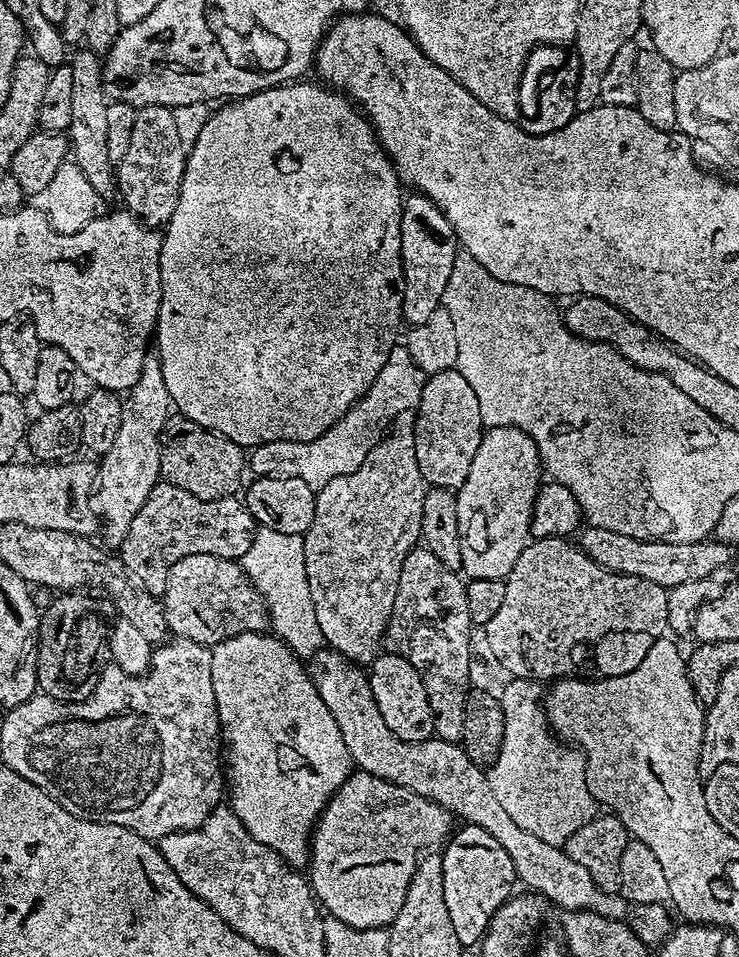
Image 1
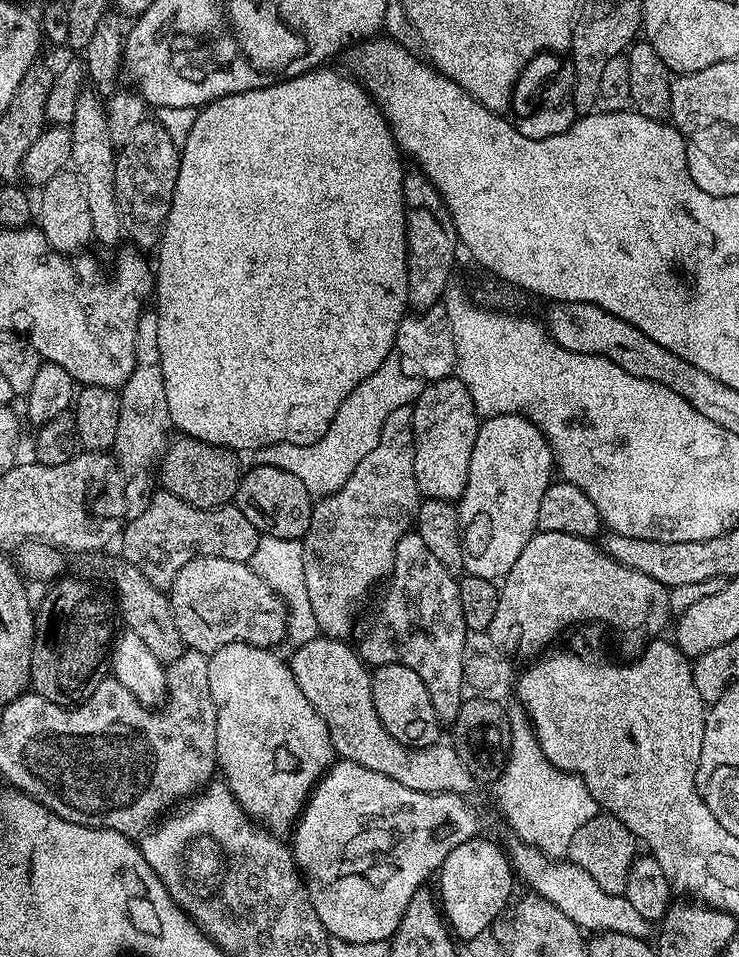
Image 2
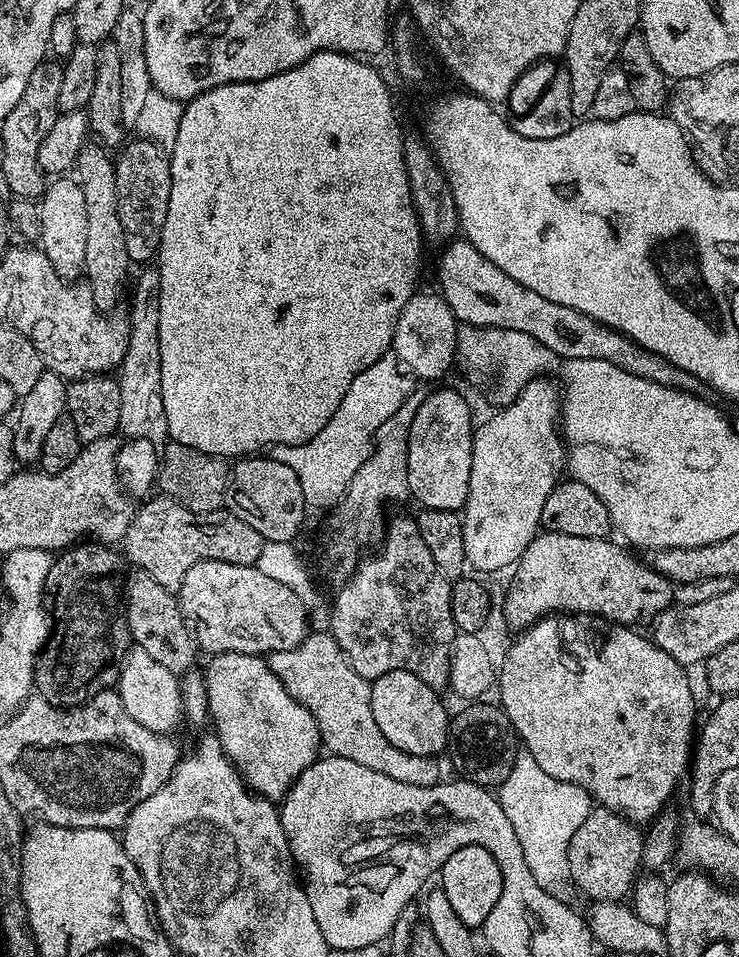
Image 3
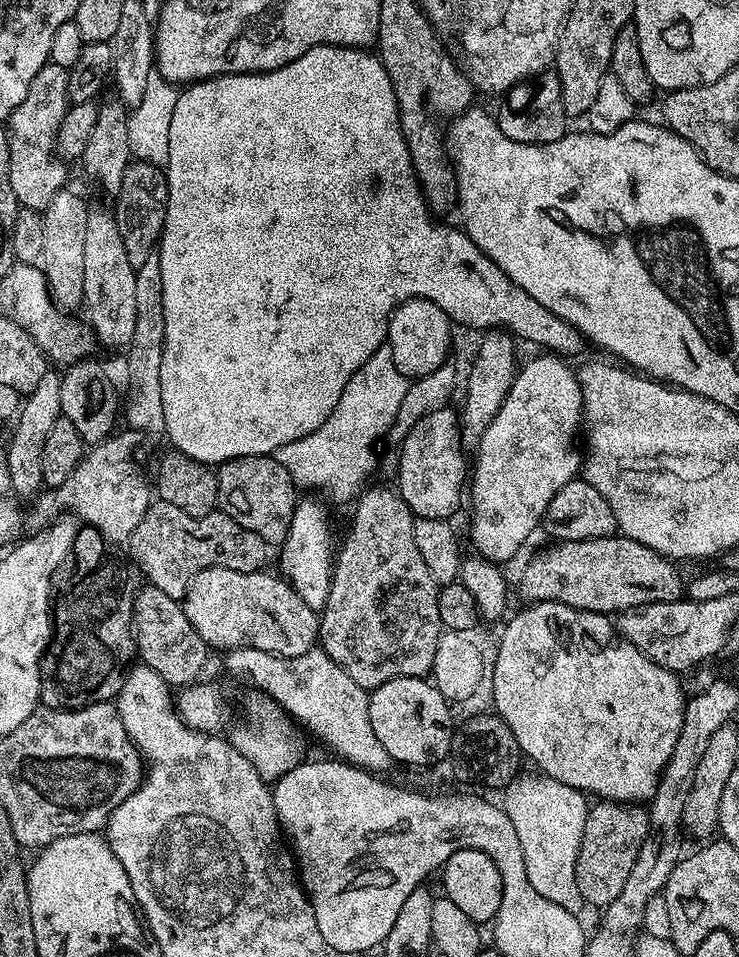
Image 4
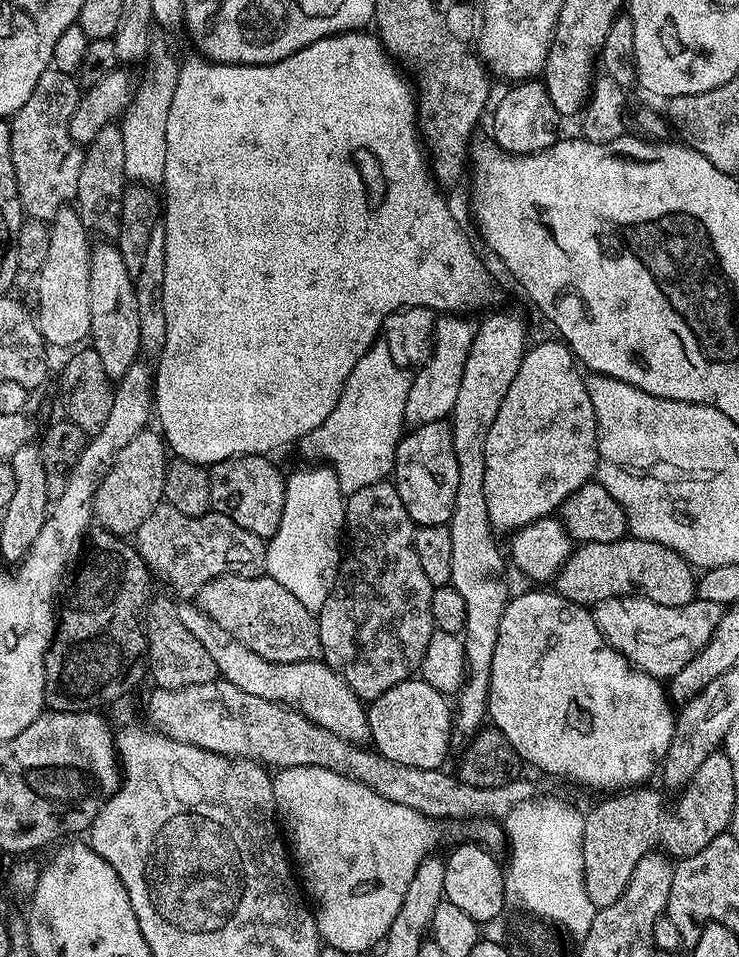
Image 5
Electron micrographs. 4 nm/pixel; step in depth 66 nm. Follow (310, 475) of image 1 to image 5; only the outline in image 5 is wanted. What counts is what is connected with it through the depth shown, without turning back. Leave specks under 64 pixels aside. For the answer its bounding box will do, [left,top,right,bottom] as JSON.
[306,338,413,494]

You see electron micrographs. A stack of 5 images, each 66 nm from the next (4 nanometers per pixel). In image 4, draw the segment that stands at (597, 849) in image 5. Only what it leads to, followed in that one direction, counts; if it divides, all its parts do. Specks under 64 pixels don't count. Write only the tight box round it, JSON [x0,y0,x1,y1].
[576,802,648,910]

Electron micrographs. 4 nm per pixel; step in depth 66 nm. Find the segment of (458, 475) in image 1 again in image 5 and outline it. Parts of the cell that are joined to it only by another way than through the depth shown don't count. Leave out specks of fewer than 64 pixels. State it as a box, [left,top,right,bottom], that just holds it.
[394,419,458,526]

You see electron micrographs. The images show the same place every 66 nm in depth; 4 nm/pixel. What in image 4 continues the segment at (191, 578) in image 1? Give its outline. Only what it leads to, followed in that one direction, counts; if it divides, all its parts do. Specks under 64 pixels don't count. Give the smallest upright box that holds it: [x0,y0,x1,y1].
[182,567,320,656]

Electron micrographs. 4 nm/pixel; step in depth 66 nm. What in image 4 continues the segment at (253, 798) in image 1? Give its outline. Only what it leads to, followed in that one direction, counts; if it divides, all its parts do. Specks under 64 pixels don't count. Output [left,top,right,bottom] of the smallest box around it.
[230,690,305,782]

